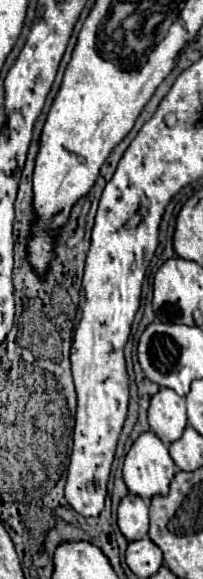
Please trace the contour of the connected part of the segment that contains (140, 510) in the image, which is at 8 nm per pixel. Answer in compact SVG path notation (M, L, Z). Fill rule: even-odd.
M127 494L119 504L117 524L127 542L145 538L149 530L149 508L145 500L135 494Z

